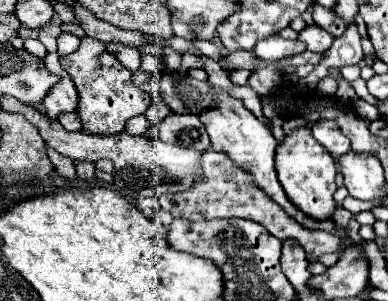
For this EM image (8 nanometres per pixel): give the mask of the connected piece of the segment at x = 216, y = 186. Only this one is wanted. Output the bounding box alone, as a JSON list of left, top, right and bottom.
[175,148,341,258]

